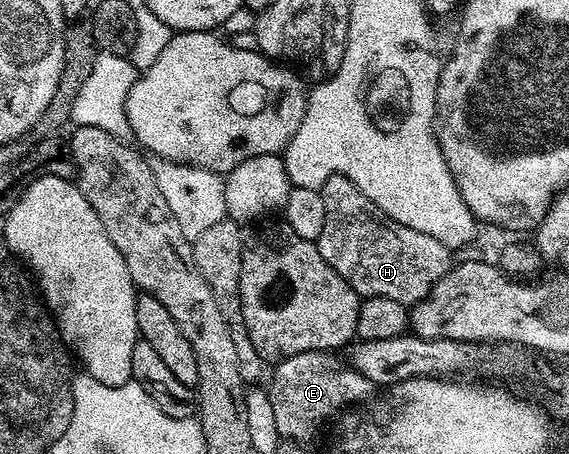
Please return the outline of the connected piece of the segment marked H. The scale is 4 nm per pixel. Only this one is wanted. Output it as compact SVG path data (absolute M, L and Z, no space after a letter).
M342 173L331 175L319 192L323 199L325 222L315 242L317 250L331 268L343 275L358 297L395 299L395 303L412 307L453 268L454 254L439 243L439 239L423 235L423 231L403 227L403 223L386 217L381 208L371 203L371 199L367 199L367 195L363 195L363 191L359 191L359 187L355 187L355 183Z

